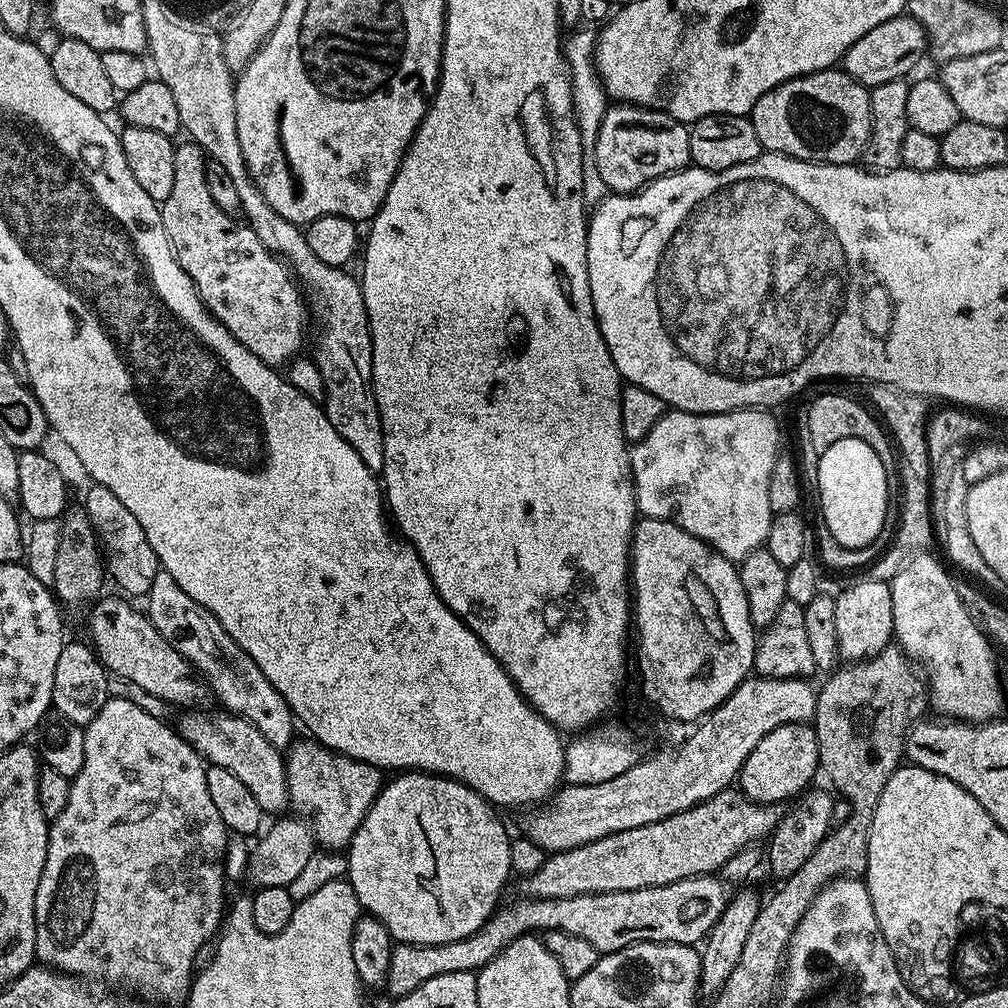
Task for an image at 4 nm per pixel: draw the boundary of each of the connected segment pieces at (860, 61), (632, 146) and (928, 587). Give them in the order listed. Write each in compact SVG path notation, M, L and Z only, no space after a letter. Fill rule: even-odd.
M901 14L874 26L874 30L869 30L846 50L842 61L842 70L850 74L863 84L865 88L871 90L882 86L882 82L890 82L907 77L908 71L919 62L925 59L928 50L928 38L919 22L907 14Z
M616 102L609 107L602 118L602 126L598 130L598 138L594 149L594 163L602 174L605 189L612 194L639 192L651 180L660 176L668 176L672 172L680 172L692 164L690 154L689 125L680 123L670 114L660 112L657 108L642 108L635 104Z
M925 557L911 562L906 570L890 581L894 640L904 649L909 660L921 660L928 667L926 687L933 713L961 722L995 720L1003 713L1000 711L1004 708L1004 688L1000 685L1000 672L996 669L997 653L992 641L967 614L958 584L948 577L947 571L949 572L949 569L943 563L933 562Z

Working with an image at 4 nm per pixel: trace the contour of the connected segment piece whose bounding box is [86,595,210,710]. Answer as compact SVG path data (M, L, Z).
M107 596L95 601L86 617L88 632L92 635L90 644L107 671L115 679L117 676L120 680L129 680L134 687L141 688L148 696L161 696L168 704L181 704L184 710L195 709L204 699L209 699L210 689L193 668L192 663L188 661L188 657L178 654L178 650L174 650L174 646L170 646L170 642L166 642L166 638L158 634L158 630L147 615L141 609L139 612L138 609L131 608L127 604L129 603L127 599L119 600L116 596Z

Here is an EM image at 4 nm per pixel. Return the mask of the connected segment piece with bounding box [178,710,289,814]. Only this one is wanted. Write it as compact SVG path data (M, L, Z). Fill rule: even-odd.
M192 710L181 718L178 731L193 750L199 752L209 765L217 764L230 774L238 774L250 794L258 798L258 806L266 814L280 812L289 807L288 784L284 781L284 761L281 749L275 744L266 742L262 734L249 720L242 720L238 716L223 714L224 716L203 716L200 710Z

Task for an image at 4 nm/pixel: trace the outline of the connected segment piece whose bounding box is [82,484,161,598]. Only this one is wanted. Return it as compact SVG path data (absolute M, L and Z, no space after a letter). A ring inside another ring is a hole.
M97 484L91 487L82 506L87 510L91 526L96 532L107 573L111 581L113 578L126 592L125 595L145 597L150 586L154 584L154 578L161 571L157 555L150 546L149 539L146 538L146 532L138 518L134 517L134 514L114 496L113 491Z

